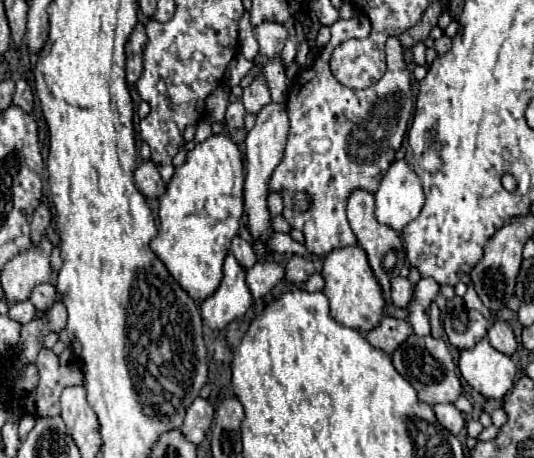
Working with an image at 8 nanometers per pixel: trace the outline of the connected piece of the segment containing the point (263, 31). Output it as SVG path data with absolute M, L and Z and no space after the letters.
M265 21L255 29L255 37L259 43L259 55L265 59L273 59L283 51L283 45L289 37L289 31L285 29L285 25Z

